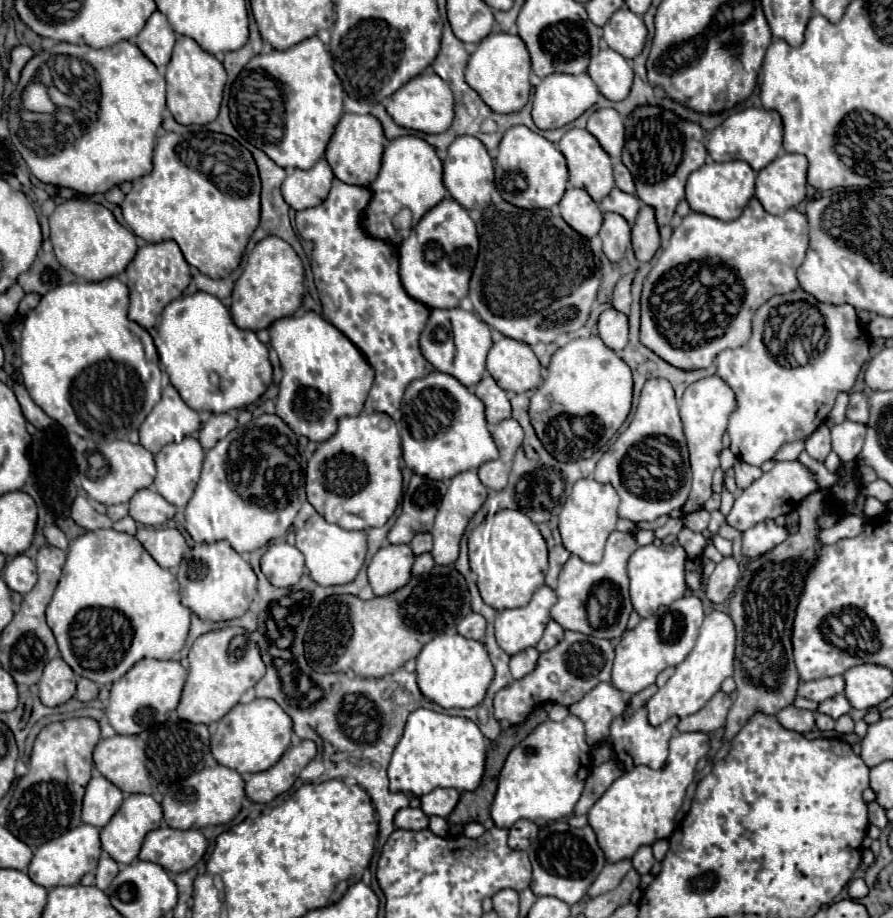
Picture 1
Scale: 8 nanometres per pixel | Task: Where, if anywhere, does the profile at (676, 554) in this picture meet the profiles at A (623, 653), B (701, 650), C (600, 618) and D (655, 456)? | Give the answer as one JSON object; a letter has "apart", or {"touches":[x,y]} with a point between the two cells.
{"A":{"touches":[665,605]},"B":"apart","C":{"touches":[629,579]},"D":"apart"}

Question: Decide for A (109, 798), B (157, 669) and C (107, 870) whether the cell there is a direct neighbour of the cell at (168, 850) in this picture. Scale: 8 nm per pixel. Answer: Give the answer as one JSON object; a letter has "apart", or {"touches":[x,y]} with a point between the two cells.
{"A":"apart","B":"apart","C":"apart"}

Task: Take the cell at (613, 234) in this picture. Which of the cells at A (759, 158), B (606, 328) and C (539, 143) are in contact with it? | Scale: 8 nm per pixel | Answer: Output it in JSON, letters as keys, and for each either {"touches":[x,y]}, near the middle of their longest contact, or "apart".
{"A":"apart","B":"apart","C":"apart"}

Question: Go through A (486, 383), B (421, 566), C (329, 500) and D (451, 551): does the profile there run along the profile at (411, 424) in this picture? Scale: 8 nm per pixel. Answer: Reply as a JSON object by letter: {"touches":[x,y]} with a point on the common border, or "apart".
{"A":{"touches":[477,396]},"B":"apart","C":{"touches":[400,441]},"D":{"touches":[462,471]}}

